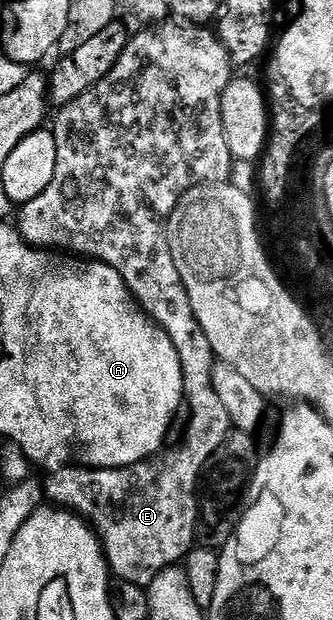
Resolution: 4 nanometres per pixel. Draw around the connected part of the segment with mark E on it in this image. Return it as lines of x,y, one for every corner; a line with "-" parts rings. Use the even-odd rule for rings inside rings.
165,20
152,27
154,27
153,30
140,30
137,34
135,31
129,37
128,47
122,52
122,56
116,61
112,71
94,88
90,88
82,96
78,96
78,100
74,100
57,113
60,115
56,118
56,126
54,125
57,140
57,168
54,170
54,178
50,184
46,185
46,190
41,195
21,205
18,210
18,214
20,212
18,229
21,238
28,245
37,248
51,248
56,252
71,252
73,255
83,256
88,260
104,262
119,272
124,283
128,285
128,289
132,291
132,296
136,299
139,309
143,310
156,325
163,328
166,336
170,336
170,340
178,352
178,360
182,364
184,402
189,418
188,427
185,428
184,435
181,436
177,446
169,445
160,453
153,454
151,458
142,460
133,466
122,466
119,470
85,468
79,464
63,466
61,470
51,471
47,475
48,482
46,478
43,483
44,493
49,503
70,510
73,514
79,514
95,530
96,537
100,539
100,544
104,548
104,556
108,559
109,571
116,578
125,578
130,580
130,584
138,584
145,588
150,585
154,575
162,572
167,566
183,563
184,557
187,556
197,541
196,515
198,513
200,473
206,460
210,460
210,456
214,456
218,444
222,444
222,440
226,440
230,433
224,426
226,407
222,404
222,400
218,400
218,392
214,392
214,368
218,359
216,353
210,348
210,340
206,340
206,332
202,332
202,324
198,324
198,320
194,316
194,308
190,308
190,296
186,296
186,288
178,276
178,268
174,268
174,256
168,247
166,223
168,217
174,212
178,200
186,191
195,186
205,186
207,182
228,182
231,179
232,166
234,167
230,144
226,144
226,132
222,124
222,104
220,103
224,89
234,77
234,63
228,54
228,49
220,43
220,37
204,24
183,20

